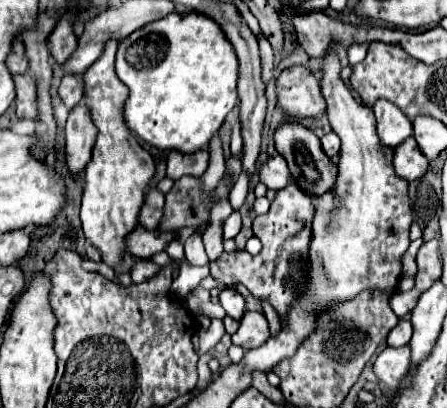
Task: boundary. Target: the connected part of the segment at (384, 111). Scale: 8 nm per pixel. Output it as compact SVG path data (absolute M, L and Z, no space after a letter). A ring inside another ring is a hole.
M380 98L372 110L378 120L378 136L382 144L394 148L412 134L410 118L404 116L404 112L400 112L400 108L396 108L390 100Z

